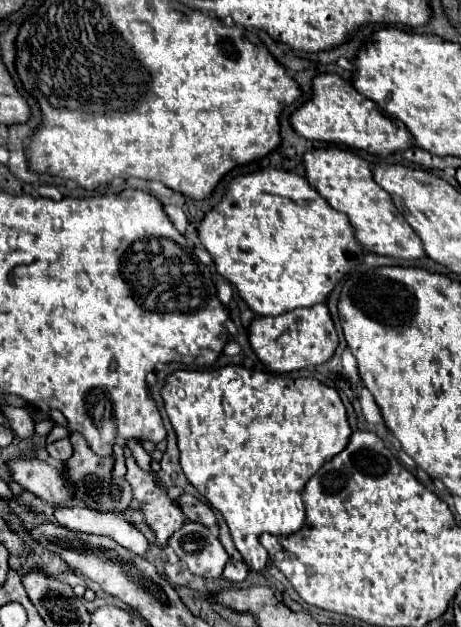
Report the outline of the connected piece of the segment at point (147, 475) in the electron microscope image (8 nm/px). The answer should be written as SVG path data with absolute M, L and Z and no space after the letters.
M127 456L127 474L125 480L133 488L133 500L139 502L145 524L153 530L157 544L161 548L169 546L169 538L187 524L187 516L179 508L177 500L171 500L167 486L157 484L157 478L151 472L145 472L137 466L133 456Z

